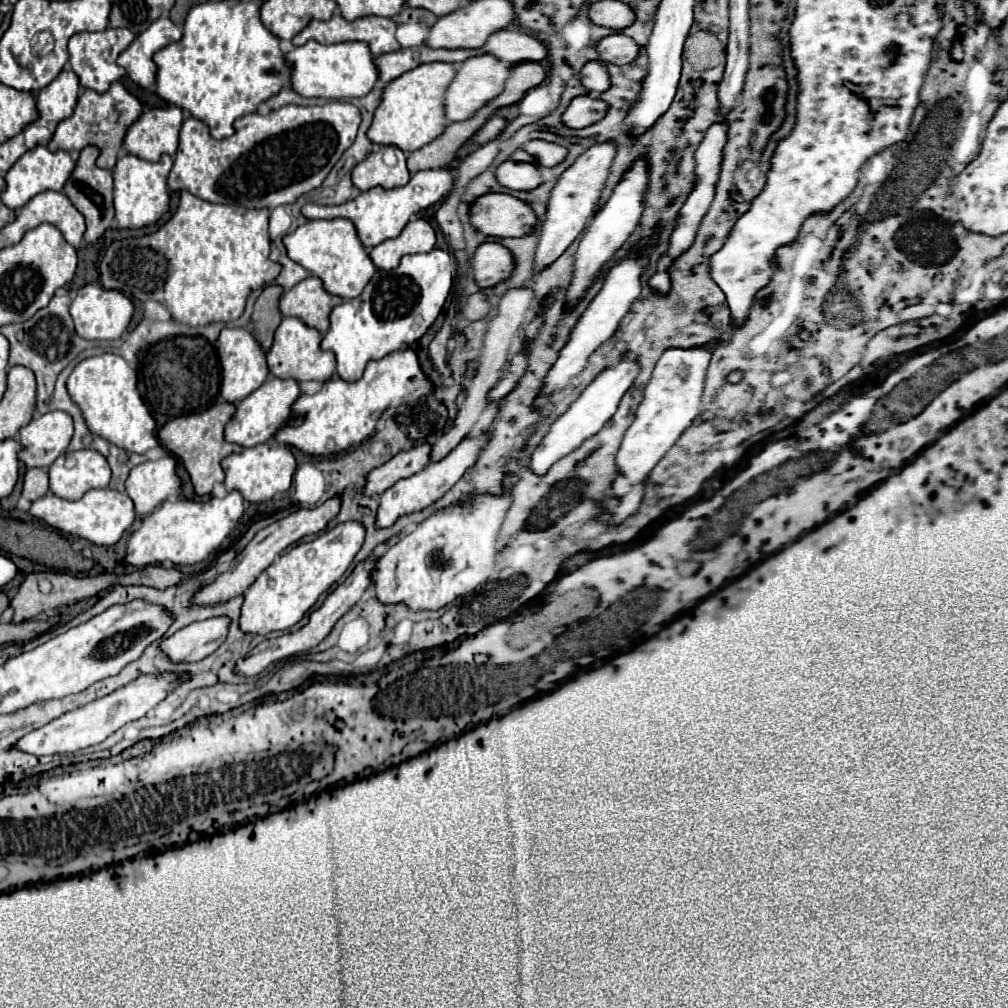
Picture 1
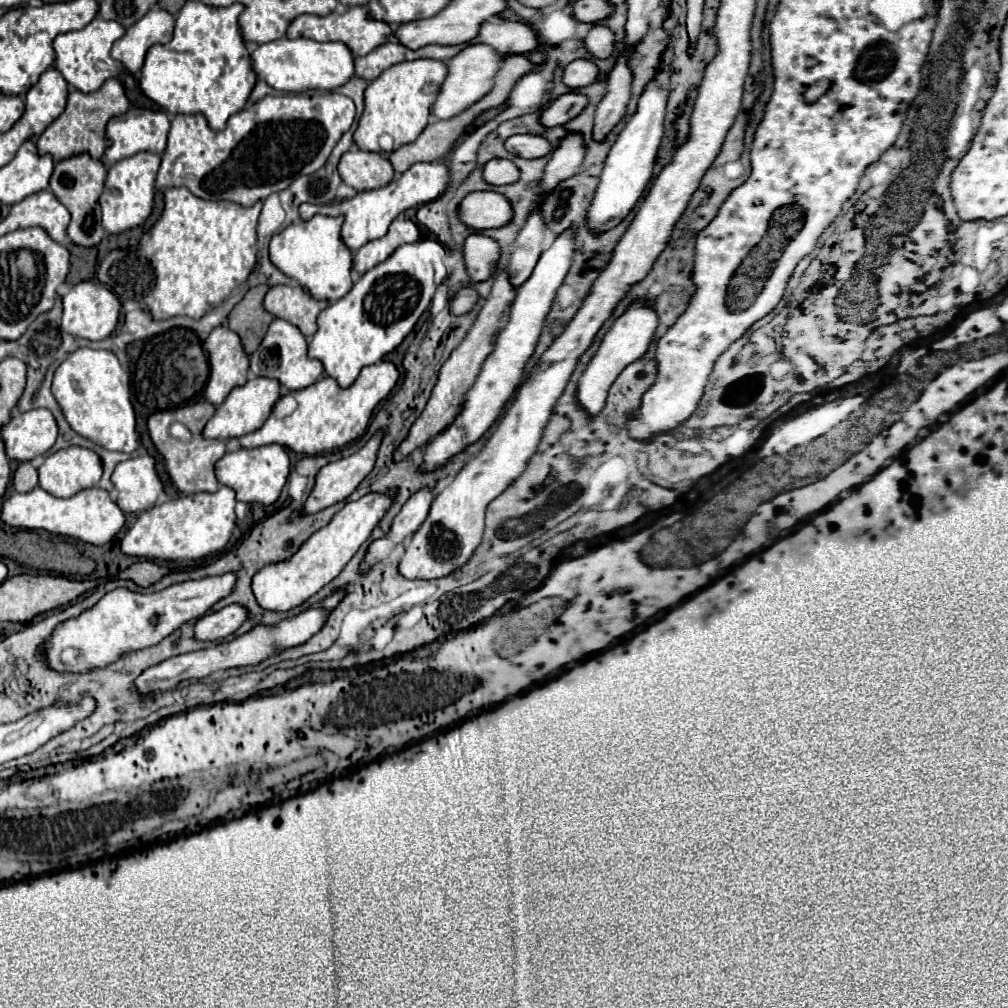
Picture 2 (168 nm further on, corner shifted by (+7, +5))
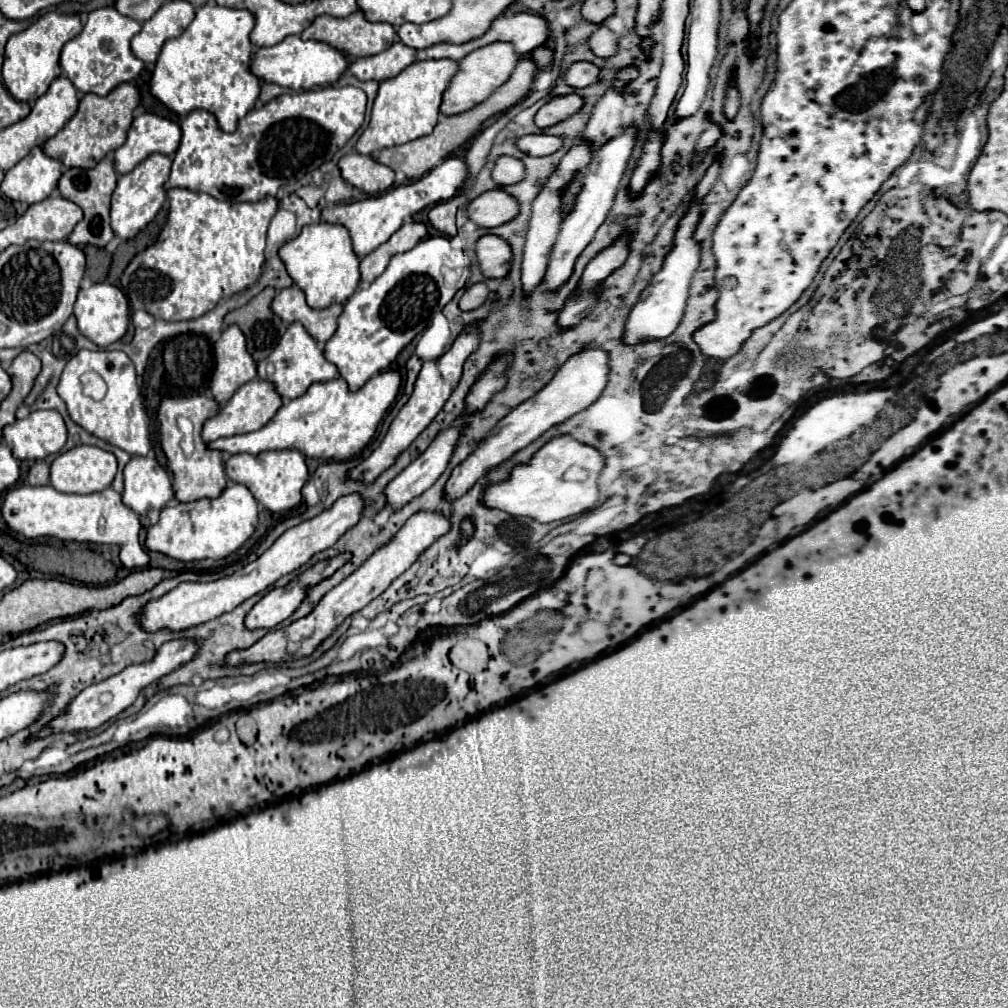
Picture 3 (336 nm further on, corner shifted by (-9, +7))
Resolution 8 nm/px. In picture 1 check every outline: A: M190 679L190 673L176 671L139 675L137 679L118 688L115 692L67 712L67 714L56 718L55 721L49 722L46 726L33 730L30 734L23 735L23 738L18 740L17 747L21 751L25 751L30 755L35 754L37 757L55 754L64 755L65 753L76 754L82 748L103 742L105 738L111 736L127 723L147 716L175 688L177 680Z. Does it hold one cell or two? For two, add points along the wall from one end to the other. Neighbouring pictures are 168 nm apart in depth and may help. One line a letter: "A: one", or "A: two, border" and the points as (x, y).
A: one

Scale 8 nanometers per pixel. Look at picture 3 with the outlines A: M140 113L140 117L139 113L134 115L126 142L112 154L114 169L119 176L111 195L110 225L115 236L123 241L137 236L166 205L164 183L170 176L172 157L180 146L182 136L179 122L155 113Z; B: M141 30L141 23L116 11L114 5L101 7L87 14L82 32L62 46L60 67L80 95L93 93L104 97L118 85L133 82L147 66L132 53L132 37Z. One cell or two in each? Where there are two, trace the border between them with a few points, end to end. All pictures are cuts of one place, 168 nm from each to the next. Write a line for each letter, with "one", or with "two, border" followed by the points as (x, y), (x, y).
A: two, border (171, 157), (160, 152), (153, 152), (131, 170), (119, 175)
B: one

